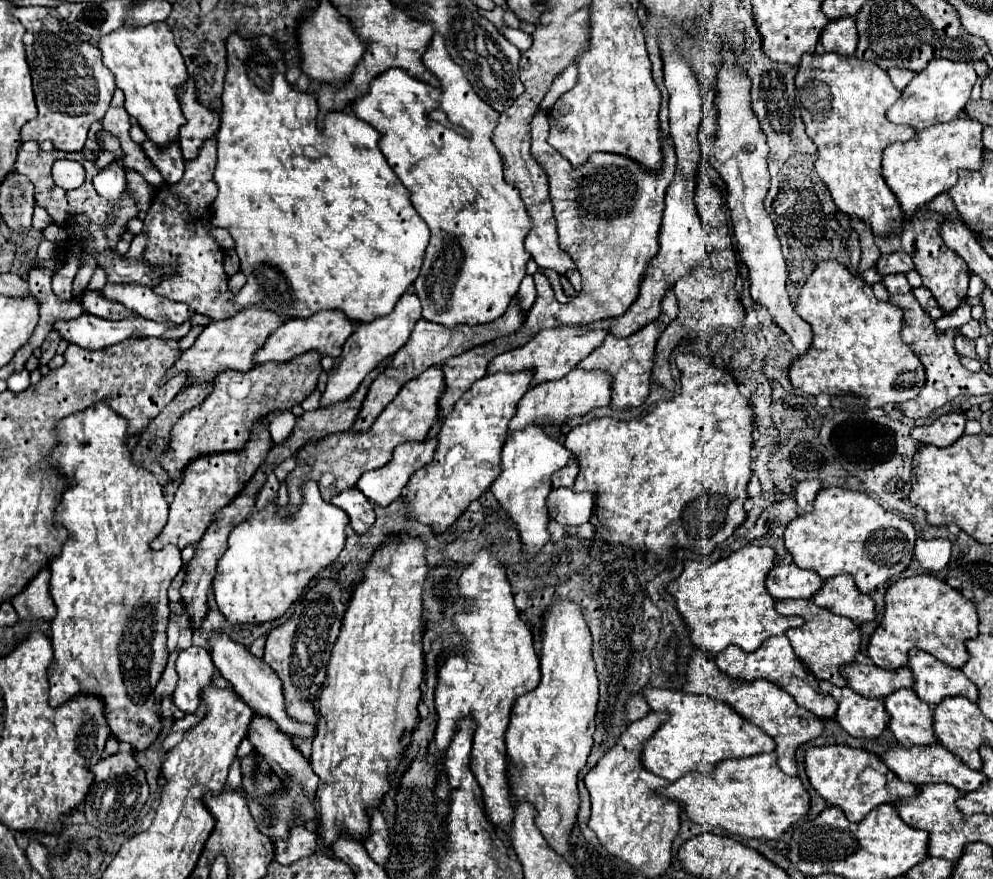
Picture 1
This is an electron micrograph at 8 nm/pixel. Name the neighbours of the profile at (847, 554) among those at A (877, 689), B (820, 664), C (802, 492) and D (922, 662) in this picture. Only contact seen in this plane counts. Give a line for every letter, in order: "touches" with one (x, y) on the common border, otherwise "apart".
A: apart
B: apart
C: touches (813, 502)
D: apart

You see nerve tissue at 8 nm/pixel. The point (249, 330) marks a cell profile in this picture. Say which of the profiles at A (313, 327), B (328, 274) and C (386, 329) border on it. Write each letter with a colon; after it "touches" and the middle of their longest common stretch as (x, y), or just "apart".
A: touches (266, 340)
B: touches (267, 307)
C: apart

